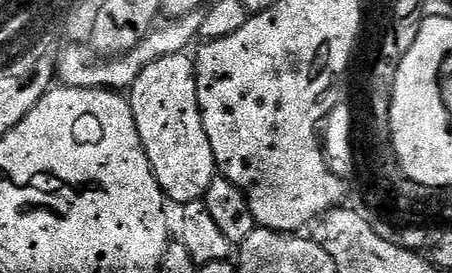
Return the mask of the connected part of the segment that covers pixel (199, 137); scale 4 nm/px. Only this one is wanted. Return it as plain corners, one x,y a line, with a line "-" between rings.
181,53
150,61
150,65
138,73
138,81
134,81
126,98
138,125
138,137
142,137
146,157
165,196
177,205
201,202
218,172
210,137
206,137
202,125
193,56

